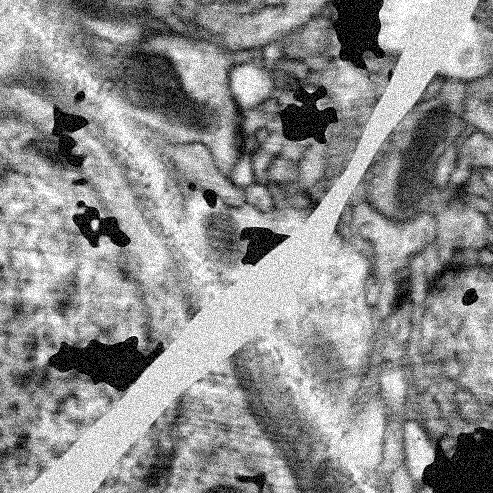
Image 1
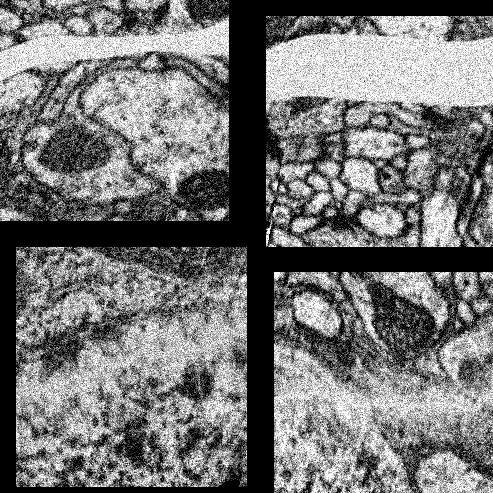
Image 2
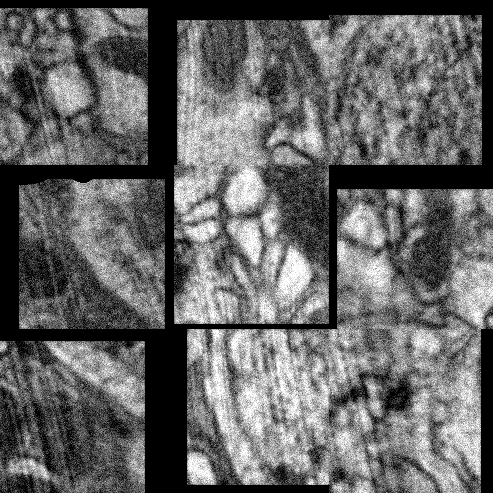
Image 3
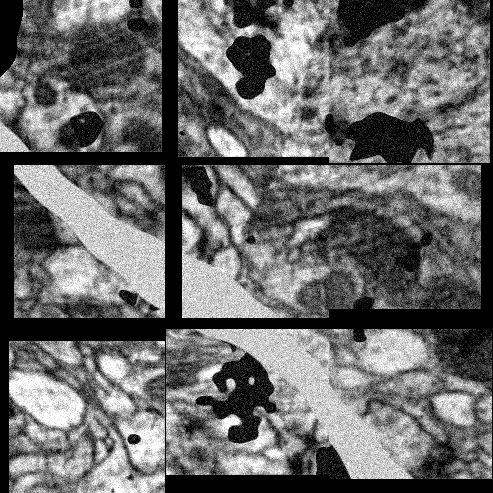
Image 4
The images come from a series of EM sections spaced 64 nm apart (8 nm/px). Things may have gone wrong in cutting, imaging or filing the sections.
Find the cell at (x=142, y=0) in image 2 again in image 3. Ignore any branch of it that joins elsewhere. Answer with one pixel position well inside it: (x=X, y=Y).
(x=372, y=385)

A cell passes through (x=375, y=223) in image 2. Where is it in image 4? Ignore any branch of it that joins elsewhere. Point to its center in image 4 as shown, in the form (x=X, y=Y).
(x=75, y=277)

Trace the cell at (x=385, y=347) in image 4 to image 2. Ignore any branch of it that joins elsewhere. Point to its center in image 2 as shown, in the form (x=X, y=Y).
(x=21, y=89)

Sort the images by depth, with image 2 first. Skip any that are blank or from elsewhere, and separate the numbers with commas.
2, 1, 3, 4

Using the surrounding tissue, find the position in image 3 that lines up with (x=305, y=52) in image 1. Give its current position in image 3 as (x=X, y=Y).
(x=16, y=121)

